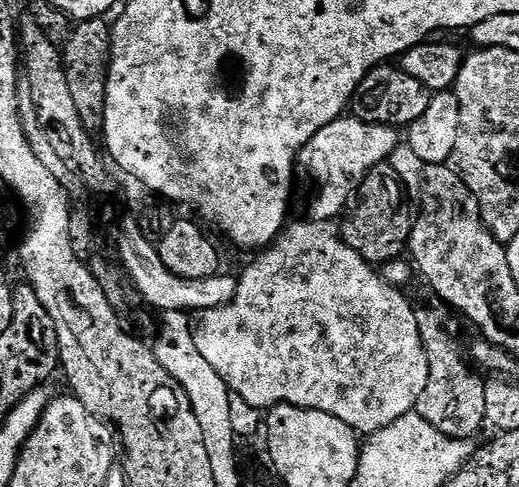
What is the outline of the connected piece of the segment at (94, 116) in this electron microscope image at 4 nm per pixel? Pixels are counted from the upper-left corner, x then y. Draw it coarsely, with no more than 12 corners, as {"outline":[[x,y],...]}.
{"outline":[[105,17],[78,21],[63,45],[83,127],[105,127],[113,51]]}

